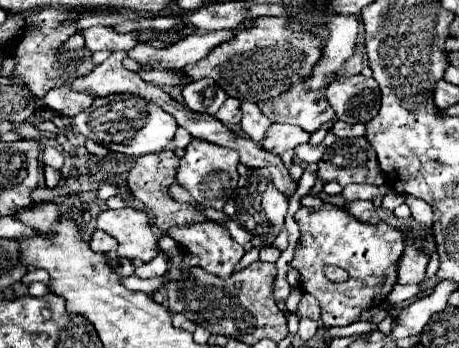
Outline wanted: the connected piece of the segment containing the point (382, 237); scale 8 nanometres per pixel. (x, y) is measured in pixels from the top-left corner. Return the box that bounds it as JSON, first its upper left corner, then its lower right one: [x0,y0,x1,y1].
[291,205,403,327]

